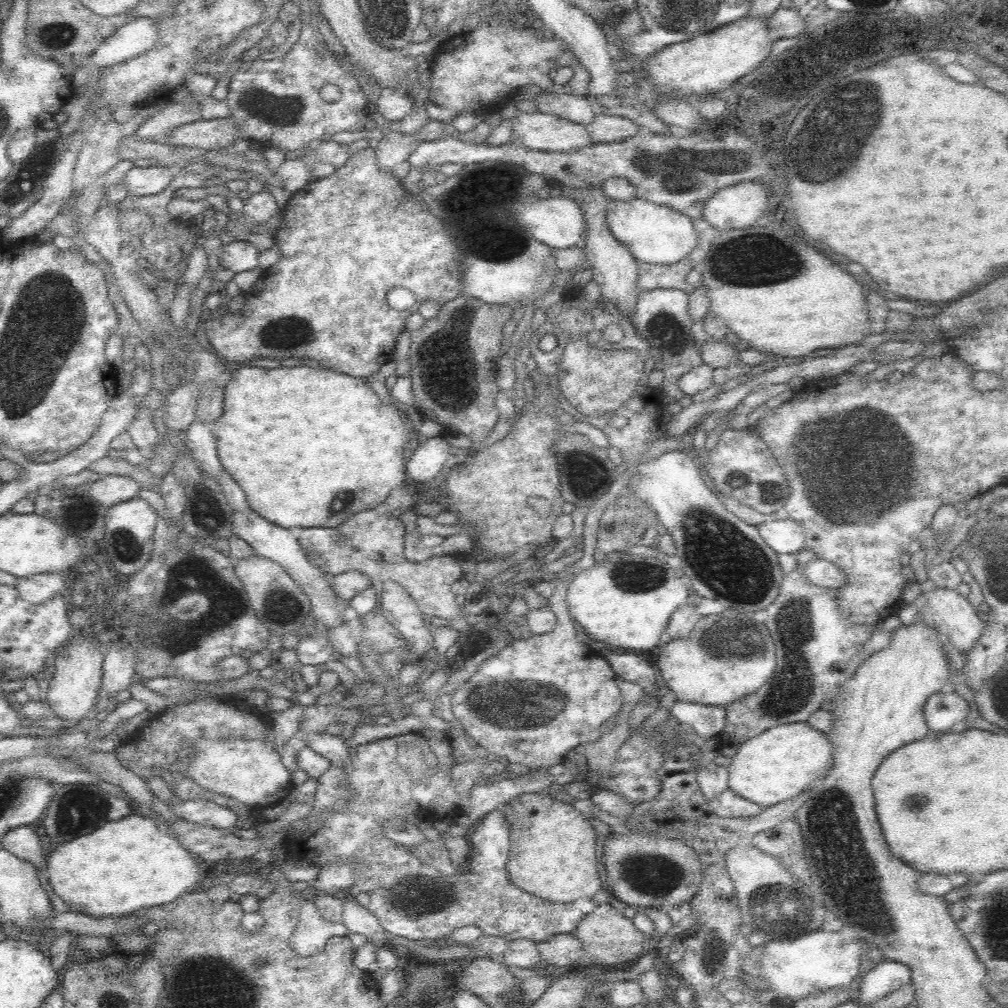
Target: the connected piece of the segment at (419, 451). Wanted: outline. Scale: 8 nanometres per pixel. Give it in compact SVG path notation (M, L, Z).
M430 438L426 444L420 444L411 454L405 471L415 482L430 482L443 470L452 446L444 438Z

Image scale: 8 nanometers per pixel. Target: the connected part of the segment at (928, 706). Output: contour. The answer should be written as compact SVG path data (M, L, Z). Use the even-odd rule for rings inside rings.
M938 691L931 694L924 705L924 716L930 733L950 731L952 726L965 720L969 712L968 703L956 691Z

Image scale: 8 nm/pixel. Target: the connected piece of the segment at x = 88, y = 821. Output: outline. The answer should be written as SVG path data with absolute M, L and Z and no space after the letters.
M82 783L81 785L57 786L55 790L54 800L45 808L43 814L46 814L44 826L48 830L48 836L56 838L56 844L68 842L82 834L90 834L98 826L104 826L110 820L118 820L130 814L130 804L126 802L127 798L122 800L122 796L116 797L98 785Z

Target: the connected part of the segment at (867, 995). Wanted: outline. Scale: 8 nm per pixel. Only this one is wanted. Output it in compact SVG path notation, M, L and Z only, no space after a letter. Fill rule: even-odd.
M883 959L880 963L861 975L858 985L858 1002L862 1005L872 1004L878 998L884 998L889 992L898 990L904 984L911 982L910 967L906 963Z

